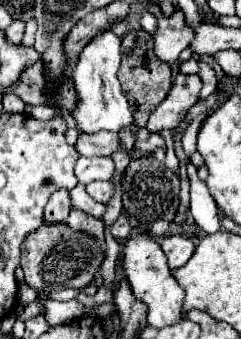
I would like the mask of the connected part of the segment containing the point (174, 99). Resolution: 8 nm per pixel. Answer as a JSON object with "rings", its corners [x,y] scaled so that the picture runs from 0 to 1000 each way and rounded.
{"rings":[[[739,215],[697,286],[656,310],[656,322],[622,339],[606,381],[622,392],[664,392],[680,381],[730,381],[780,322],[822,298],[822,274],[838,263],[830,227]]]}

